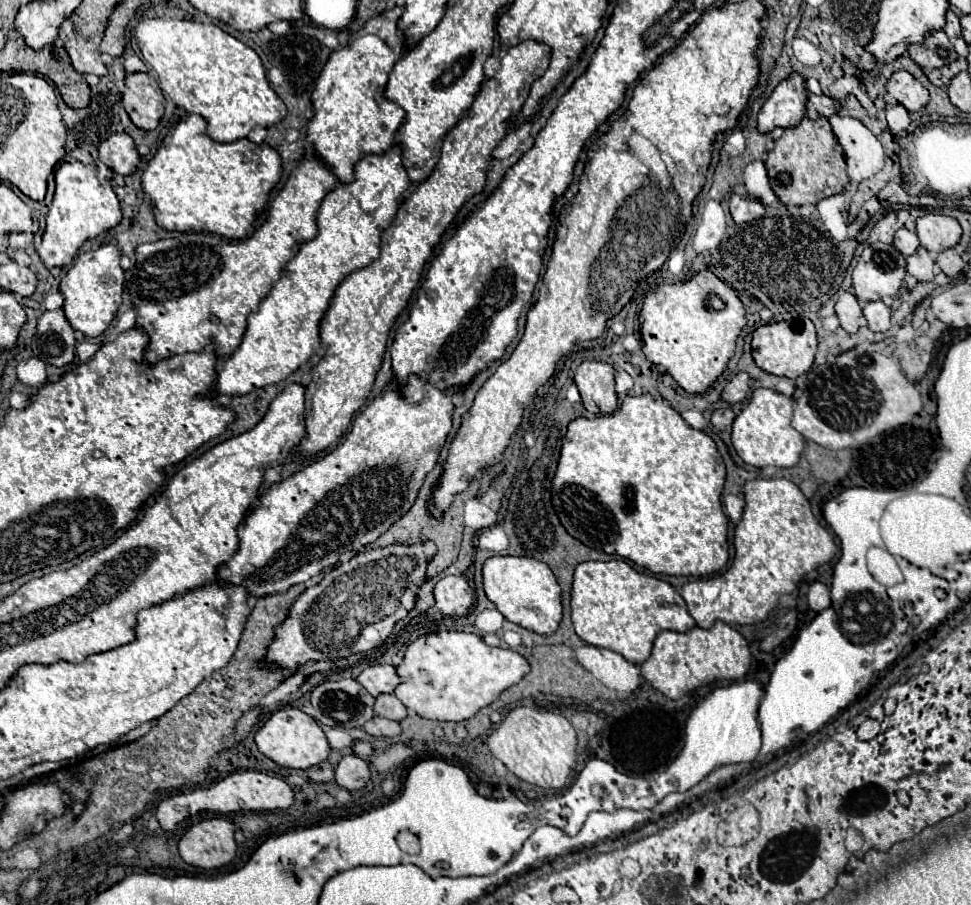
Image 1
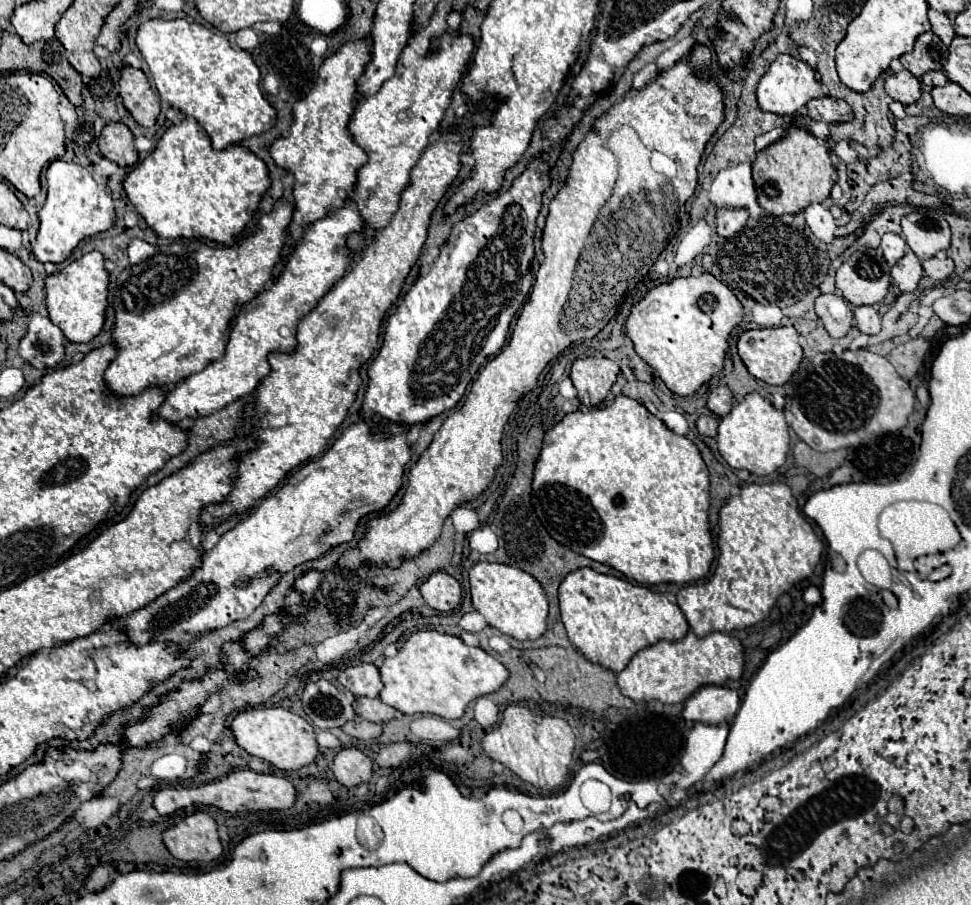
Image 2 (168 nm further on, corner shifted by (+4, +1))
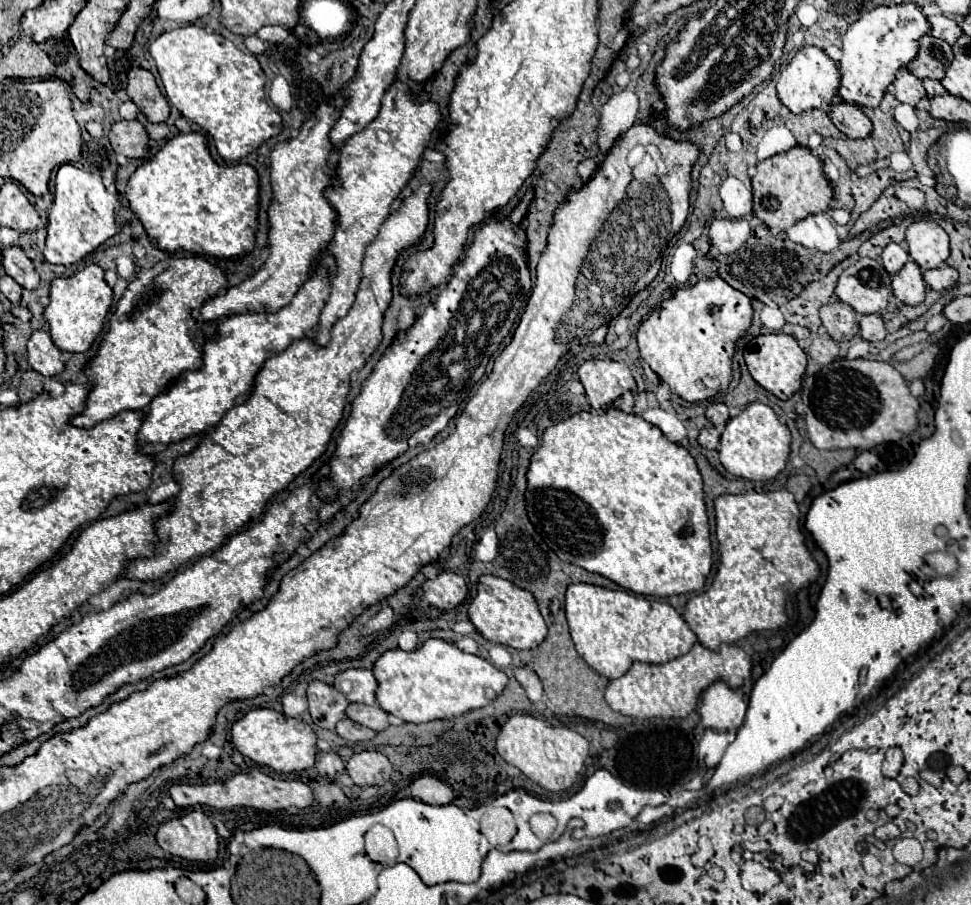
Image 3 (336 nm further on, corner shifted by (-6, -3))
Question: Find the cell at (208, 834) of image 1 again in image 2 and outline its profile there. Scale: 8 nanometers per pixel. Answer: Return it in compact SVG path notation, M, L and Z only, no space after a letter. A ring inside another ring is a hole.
M197 811L163 833L169 853L181 861L215 861L223 855L217 823L211 815Z

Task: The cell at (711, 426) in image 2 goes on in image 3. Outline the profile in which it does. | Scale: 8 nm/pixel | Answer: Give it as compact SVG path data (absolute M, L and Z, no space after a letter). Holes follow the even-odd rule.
M709 425L709 427L699 431L697 441L703 449L717 449L719 447L719 431L713 425Z

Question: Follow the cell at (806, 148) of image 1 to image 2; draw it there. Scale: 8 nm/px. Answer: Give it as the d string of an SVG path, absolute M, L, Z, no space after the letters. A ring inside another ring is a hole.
M791 125L783 139L757 153L757 159L753 163L753 179L761 207L773 215L783 215L799 213L811 203L825 201L837 183L837 169L833 165L825 139L813 137L799 125Z

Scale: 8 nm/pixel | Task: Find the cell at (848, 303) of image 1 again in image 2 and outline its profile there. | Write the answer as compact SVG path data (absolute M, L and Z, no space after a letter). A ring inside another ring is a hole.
M819 295L815 311L831 337L843 337L853 327L853 309L841 295Z

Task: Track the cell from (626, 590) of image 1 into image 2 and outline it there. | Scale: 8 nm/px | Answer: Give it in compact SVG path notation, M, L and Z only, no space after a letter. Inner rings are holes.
M591 567L577 569L563 579L563 583L559 587L559 603L561 603L561 619L563 619L563 625L567 629L567 637L571 639L571 643L589 661L599 663L607 669L613 669L615 673L623 671L629 665L629 661L635 657L637 651L657 643L659 639L667 639L667 641L683 639L685 633L689 631L689 623L687 623L683 611L679 609L677 603L671 603L665 593L655 593L649 587L633 583L623 577L597 573Z

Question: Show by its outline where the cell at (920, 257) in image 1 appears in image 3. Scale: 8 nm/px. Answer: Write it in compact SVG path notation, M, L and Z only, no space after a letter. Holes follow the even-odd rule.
M907 261L905 267L893 277L893 295L905 305L919 305L925 299L925 281L919 265Z

